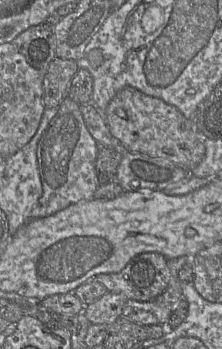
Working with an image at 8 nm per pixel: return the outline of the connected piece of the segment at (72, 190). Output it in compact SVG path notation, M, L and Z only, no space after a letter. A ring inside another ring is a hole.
M67 96L38 142L37 163L43 192L30 219L44 218L72 204L91 200L102 183L96 170L99 145L86 128L81 107Z

